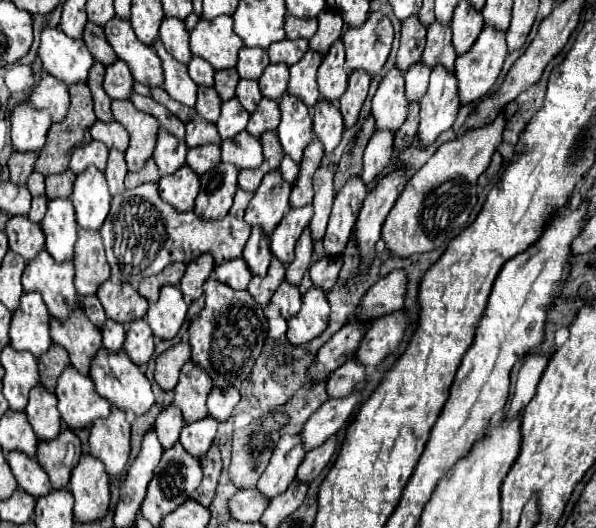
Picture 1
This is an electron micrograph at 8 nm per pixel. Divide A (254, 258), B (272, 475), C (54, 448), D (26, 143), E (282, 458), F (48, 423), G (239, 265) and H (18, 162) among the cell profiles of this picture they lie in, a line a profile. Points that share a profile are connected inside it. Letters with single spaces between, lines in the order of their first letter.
A
B E
C
D
F
G
H

